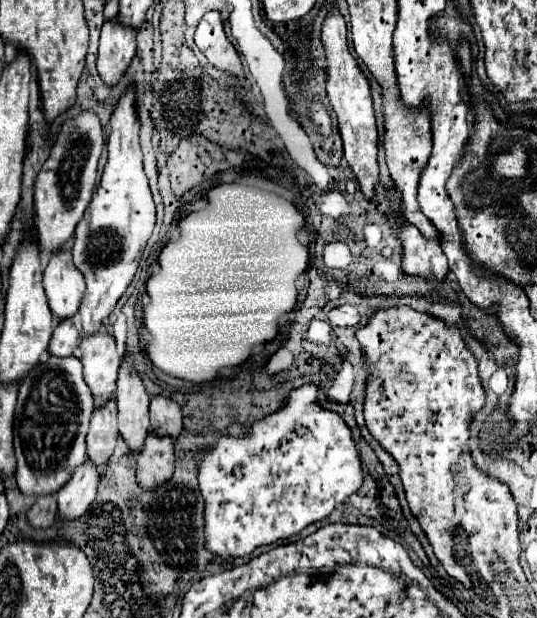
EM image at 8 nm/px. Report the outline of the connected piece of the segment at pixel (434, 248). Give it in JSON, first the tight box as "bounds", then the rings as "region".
{"bounds":[399,225,449,283],"region":[[[405,225],[401,227],[399,239],[403,243],[403,271],[413,277],[423,277],[427,281],[435,279],[439,283],[445,281],[449,267],[445,253],[439,241],[425,239],[417,227]]]}

